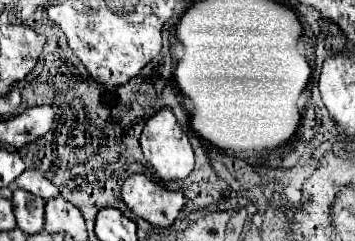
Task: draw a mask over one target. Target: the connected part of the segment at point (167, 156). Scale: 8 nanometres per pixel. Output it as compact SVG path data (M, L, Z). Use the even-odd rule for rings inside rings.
M169 108L159 110L143 128L141 132L141 150L145 160L163 180L185 180L193 172L193 148L189 144L187 134L183 132L179 120Z

